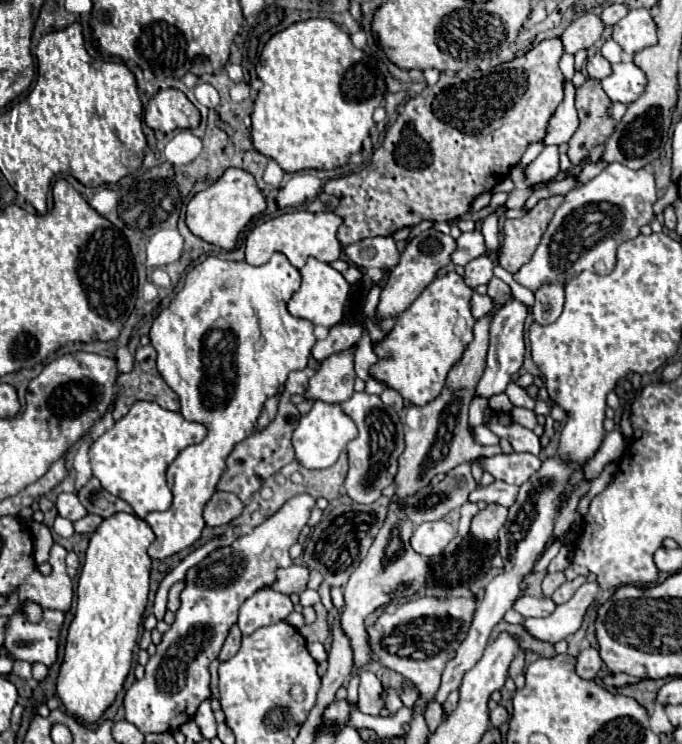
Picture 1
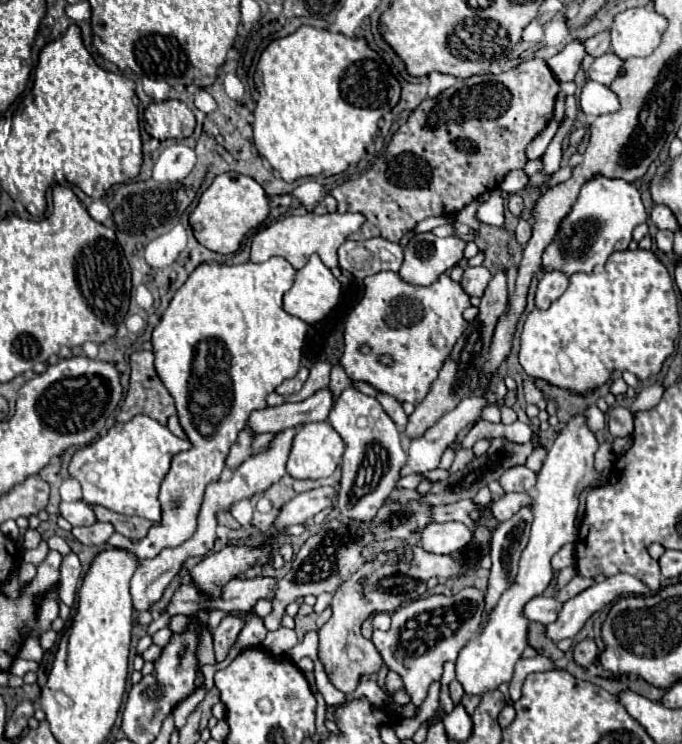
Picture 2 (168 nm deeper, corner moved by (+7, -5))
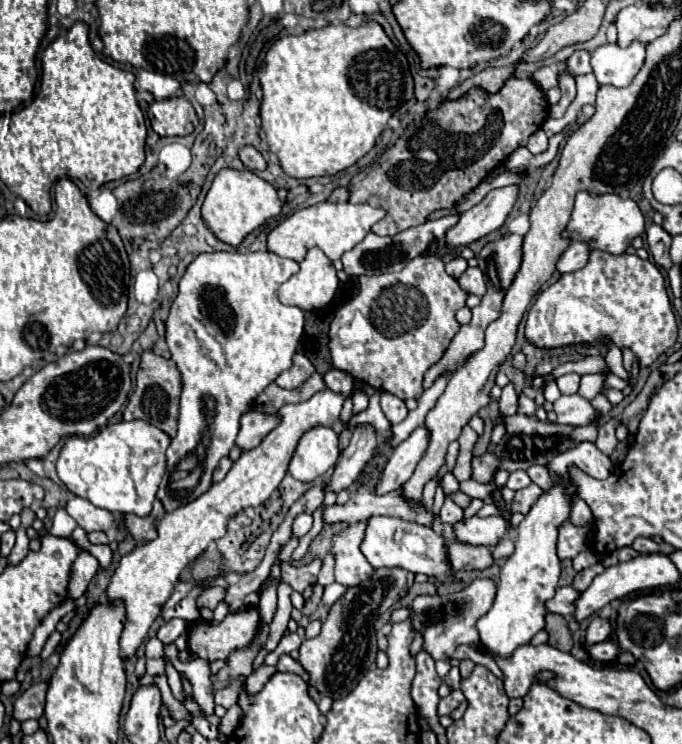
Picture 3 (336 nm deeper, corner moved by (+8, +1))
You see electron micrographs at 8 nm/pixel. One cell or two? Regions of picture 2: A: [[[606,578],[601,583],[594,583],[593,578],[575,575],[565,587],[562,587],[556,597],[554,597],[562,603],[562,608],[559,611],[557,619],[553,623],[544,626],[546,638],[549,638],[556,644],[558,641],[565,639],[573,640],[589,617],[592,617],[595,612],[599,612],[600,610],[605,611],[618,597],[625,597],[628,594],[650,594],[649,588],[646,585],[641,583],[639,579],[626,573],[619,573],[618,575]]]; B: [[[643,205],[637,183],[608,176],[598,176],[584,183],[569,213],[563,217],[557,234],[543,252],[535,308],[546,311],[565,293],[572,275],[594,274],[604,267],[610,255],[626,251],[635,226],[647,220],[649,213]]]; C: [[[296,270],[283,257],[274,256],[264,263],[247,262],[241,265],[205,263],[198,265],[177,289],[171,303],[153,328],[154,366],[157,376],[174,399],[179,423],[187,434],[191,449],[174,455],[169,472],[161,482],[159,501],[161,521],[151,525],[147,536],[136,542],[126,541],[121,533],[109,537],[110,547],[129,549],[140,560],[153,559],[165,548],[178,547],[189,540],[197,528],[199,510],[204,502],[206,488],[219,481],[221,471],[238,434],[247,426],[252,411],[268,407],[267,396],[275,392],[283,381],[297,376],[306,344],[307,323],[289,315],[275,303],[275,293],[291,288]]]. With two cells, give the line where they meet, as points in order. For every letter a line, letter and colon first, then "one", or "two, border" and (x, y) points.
A: two, border (594, 583), (586, 586), (562, 604)
B: two, border (542, 273), (558, 270), (569, 278)
C: one

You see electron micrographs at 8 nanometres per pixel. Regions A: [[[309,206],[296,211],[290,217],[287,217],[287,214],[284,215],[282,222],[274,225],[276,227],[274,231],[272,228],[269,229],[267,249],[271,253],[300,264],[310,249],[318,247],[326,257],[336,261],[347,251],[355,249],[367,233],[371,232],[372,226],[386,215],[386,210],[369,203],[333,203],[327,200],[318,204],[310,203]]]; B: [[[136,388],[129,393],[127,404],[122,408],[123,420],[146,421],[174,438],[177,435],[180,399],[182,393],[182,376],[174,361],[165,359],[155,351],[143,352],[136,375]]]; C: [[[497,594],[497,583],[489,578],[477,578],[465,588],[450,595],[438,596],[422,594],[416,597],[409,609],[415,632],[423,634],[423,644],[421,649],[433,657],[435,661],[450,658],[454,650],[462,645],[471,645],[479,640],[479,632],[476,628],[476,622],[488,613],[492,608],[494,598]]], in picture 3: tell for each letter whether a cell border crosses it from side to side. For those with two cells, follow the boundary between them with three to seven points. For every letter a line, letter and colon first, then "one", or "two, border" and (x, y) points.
A: one
B: one
C: one

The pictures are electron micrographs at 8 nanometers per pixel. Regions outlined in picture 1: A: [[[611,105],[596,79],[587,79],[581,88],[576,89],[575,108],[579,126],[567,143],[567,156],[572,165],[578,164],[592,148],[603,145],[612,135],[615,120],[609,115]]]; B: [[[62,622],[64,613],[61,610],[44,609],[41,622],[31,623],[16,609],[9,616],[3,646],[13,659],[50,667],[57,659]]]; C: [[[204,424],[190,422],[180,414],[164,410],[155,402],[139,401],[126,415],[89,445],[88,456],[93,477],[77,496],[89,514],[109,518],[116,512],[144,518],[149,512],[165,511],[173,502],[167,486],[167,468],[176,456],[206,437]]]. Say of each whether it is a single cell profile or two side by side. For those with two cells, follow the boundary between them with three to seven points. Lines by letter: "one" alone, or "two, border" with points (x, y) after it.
A: one
B: one
C: two, border (93, 477), (107, 491), (123, 499), (135, 514)

